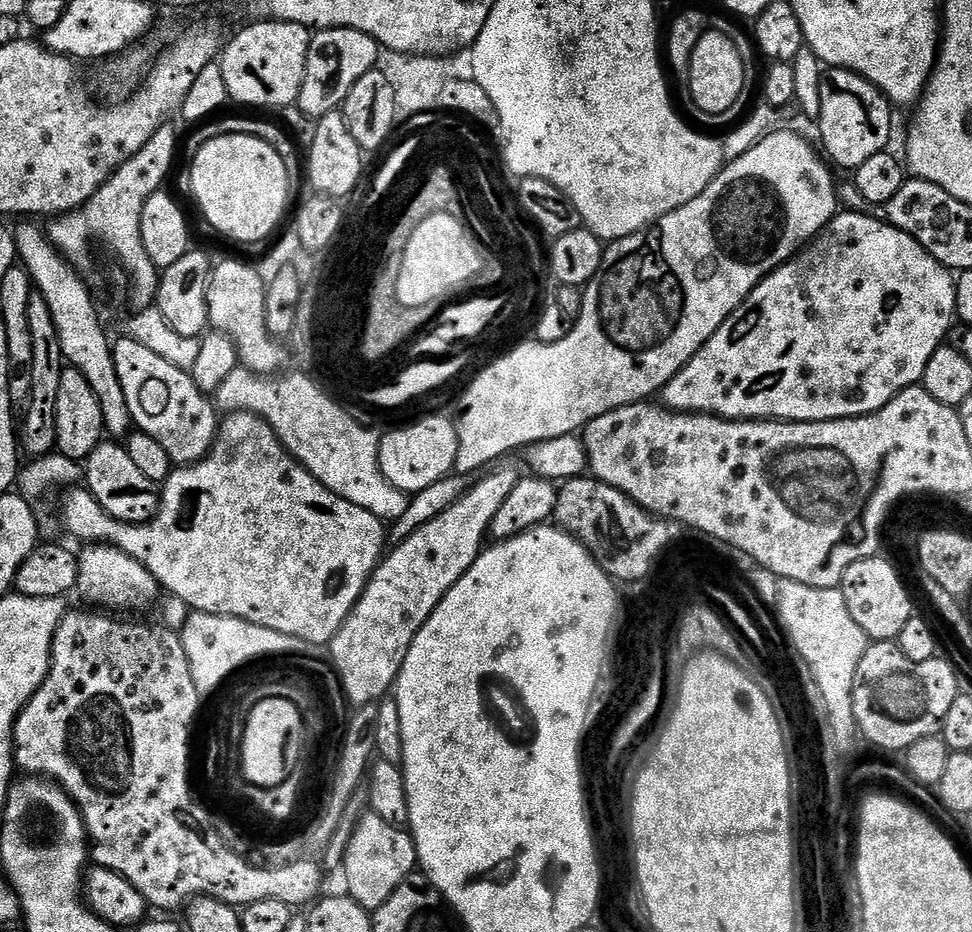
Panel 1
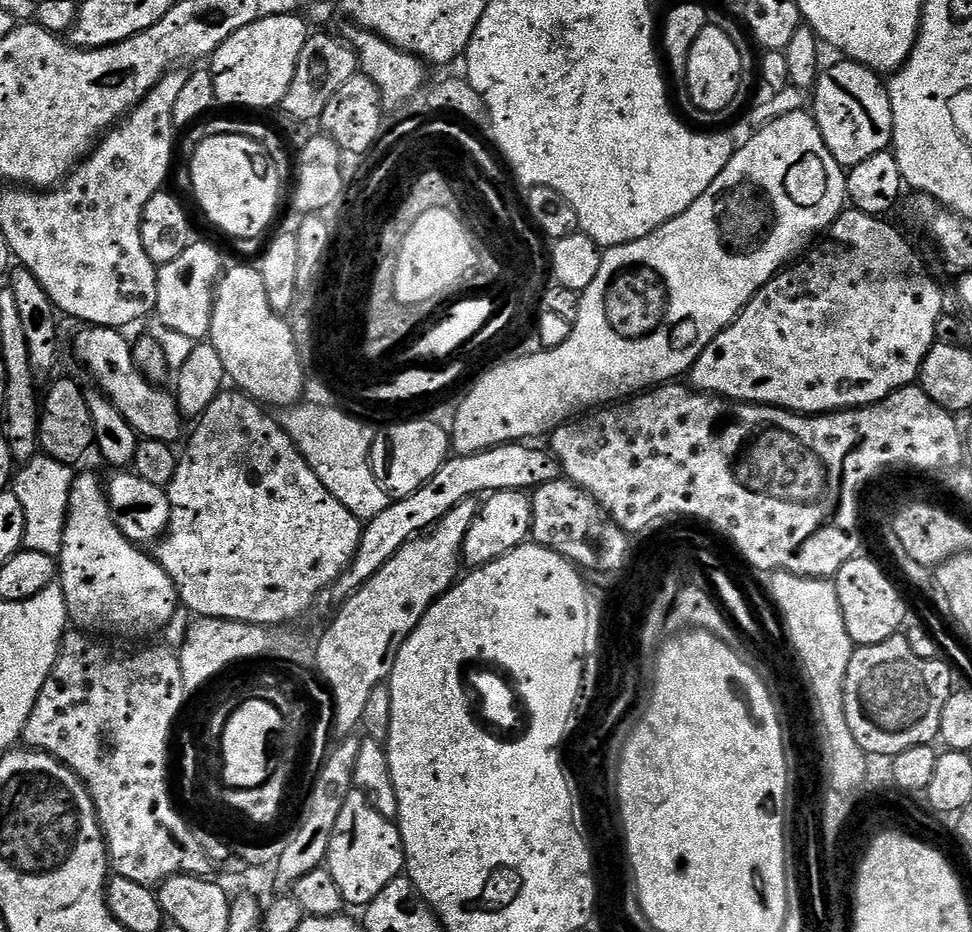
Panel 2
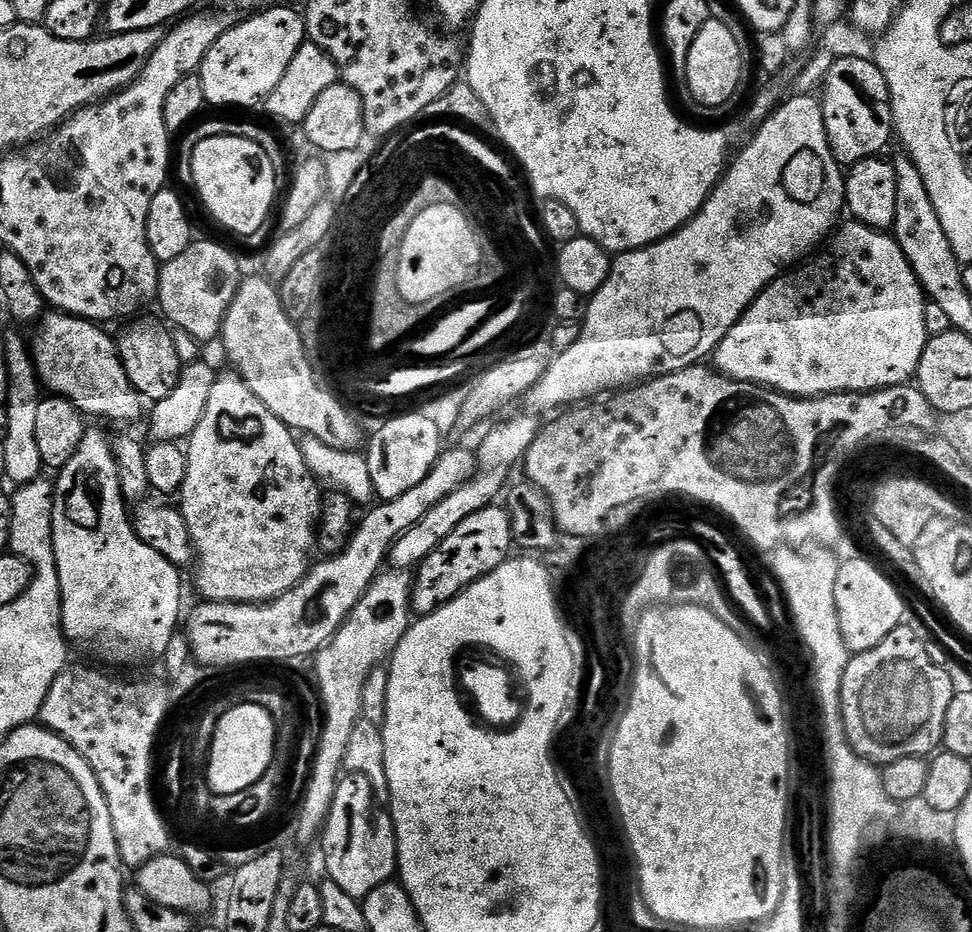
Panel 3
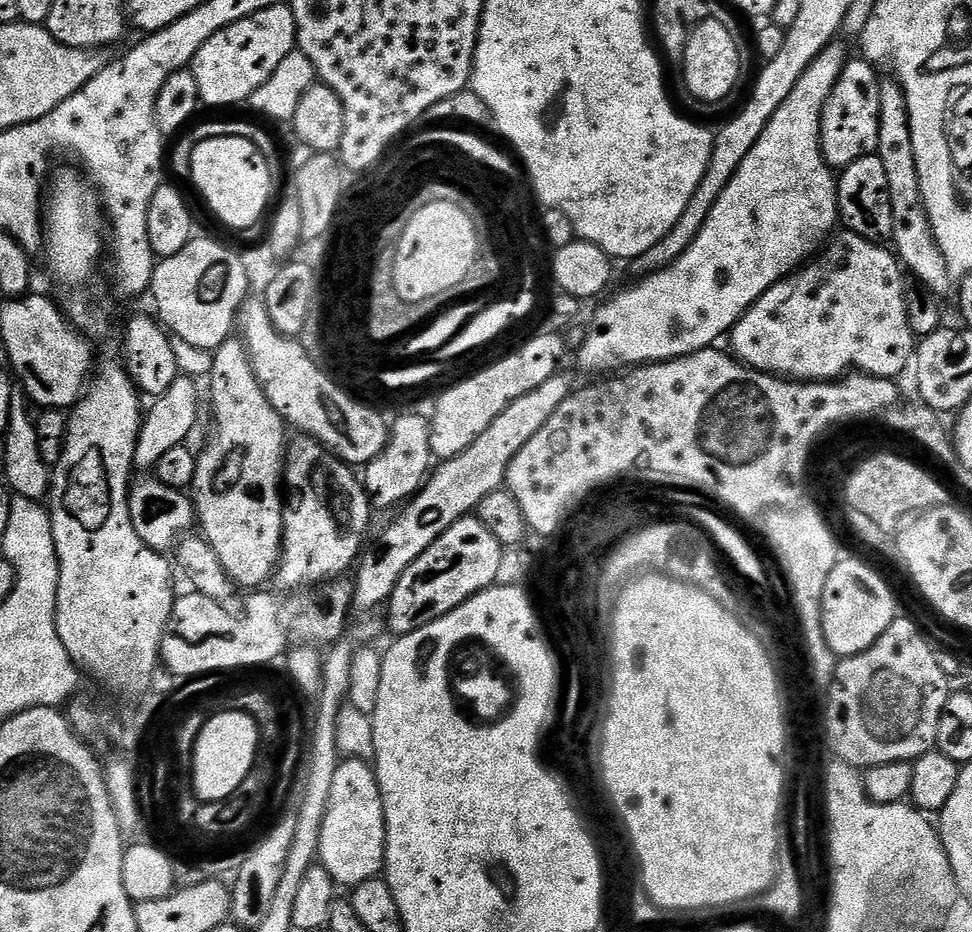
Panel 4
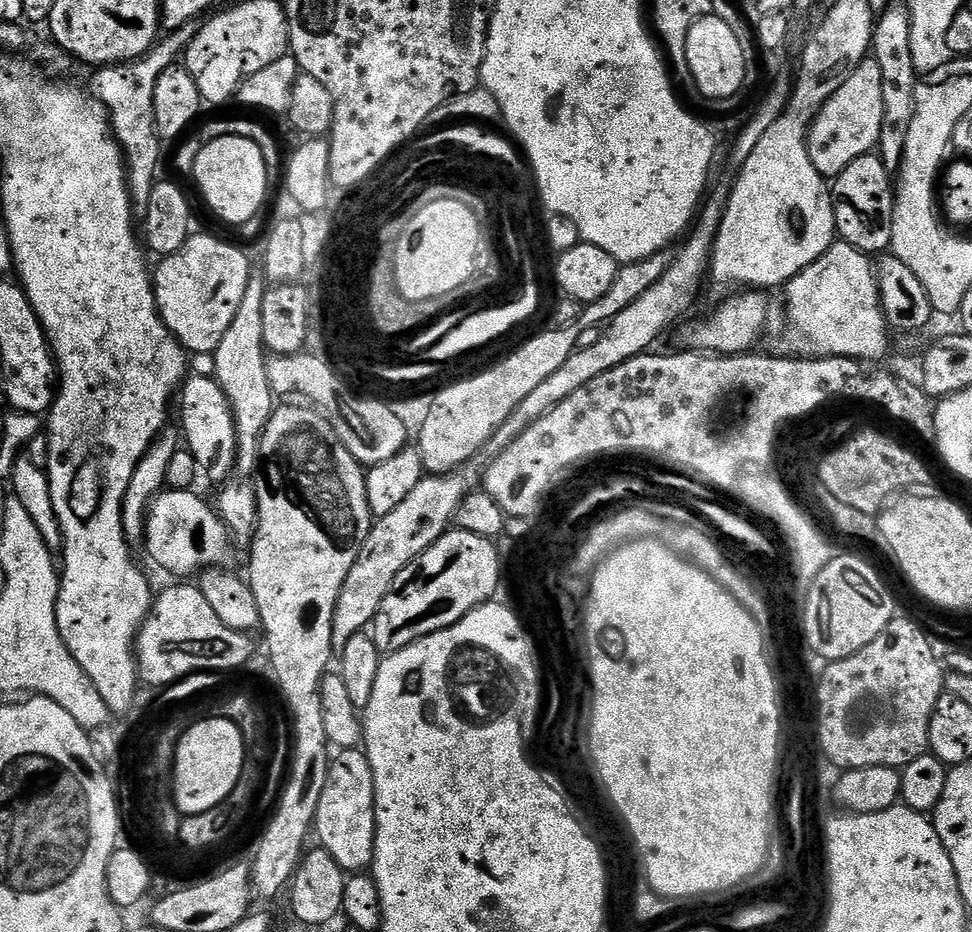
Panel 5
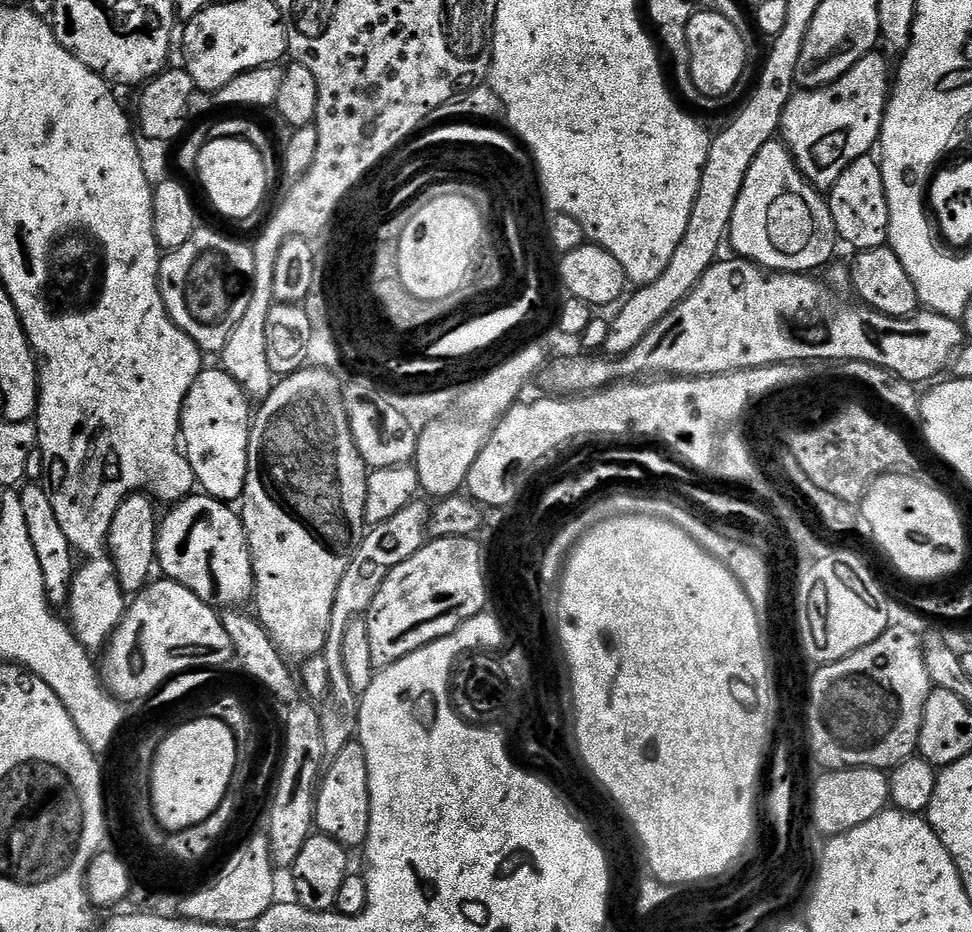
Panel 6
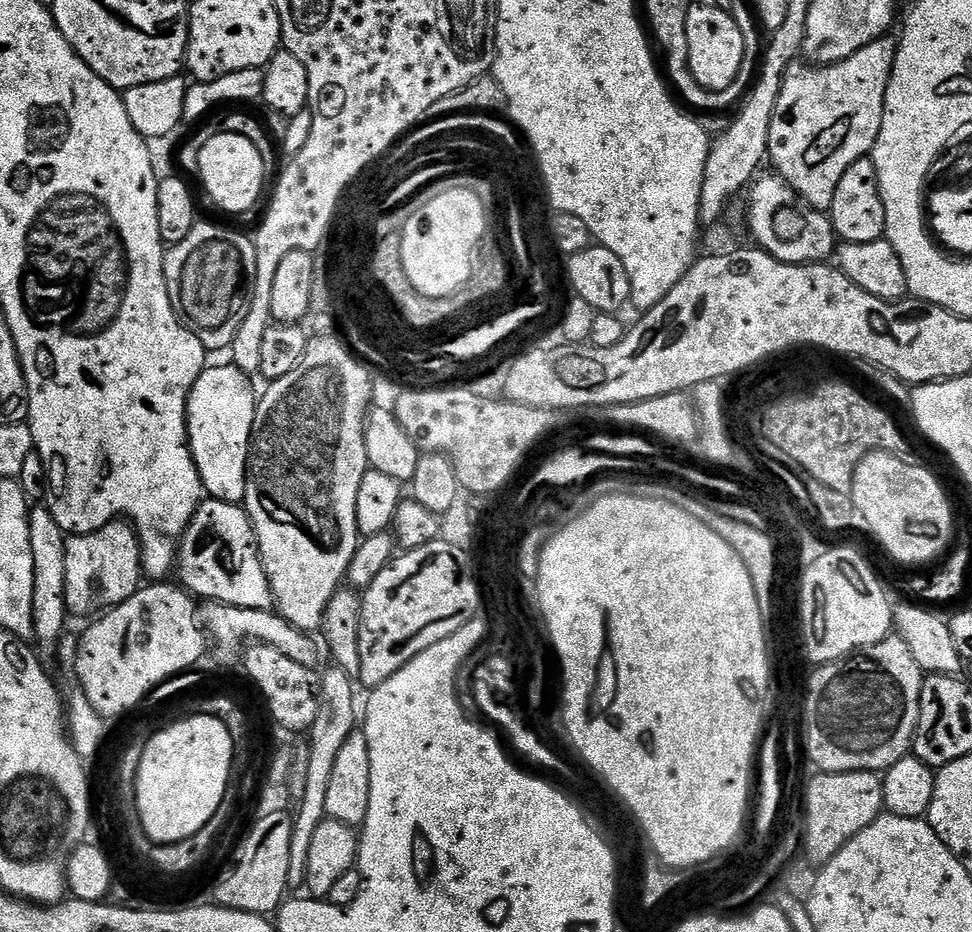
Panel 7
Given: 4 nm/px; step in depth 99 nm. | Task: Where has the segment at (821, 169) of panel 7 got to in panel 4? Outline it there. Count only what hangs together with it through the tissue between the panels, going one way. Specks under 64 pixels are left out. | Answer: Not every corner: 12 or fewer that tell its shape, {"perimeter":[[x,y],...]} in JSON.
{"perimeter":[[849,59],[820,122],[833,169],[875,153],[877,69]]}

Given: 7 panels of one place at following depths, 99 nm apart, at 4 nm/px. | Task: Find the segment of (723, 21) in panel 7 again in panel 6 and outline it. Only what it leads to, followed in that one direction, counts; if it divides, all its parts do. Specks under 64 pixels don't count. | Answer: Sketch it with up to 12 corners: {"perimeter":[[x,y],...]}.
{"perimeter":[[697,10],[684,32],[691,87],[708,100],[740,84],[746,45],[734,22]]}

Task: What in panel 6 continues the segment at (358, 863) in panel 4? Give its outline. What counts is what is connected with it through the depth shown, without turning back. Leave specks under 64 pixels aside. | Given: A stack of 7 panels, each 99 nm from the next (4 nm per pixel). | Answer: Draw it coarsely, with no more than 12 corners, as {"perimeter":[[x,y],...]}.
{"perimeter":[[358,742],[322,773],[315,827],[349,850],[370,830],[370,774]]}

